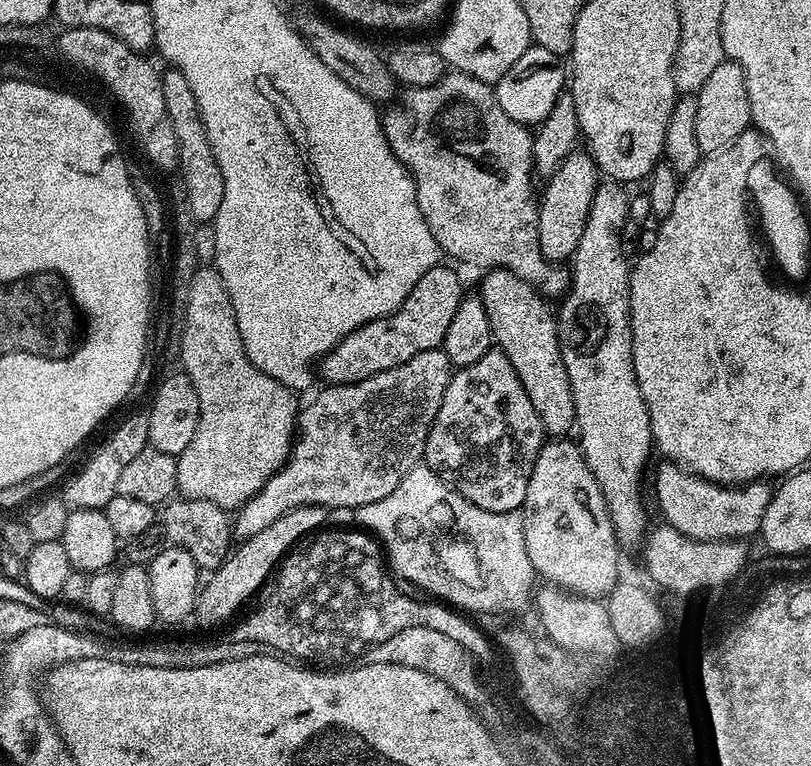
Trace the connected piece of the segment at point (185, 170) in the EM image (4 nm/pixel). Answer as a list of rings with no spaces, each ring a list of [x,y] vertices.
[[[175,66],[169,67],[161,75],[162,94],[166,98],[166,114],[170,114],[170,122],[174,126],[174,134],[178,138],[180,163],[178,173],[184,179],[184,192],[188,195],[188,212],[196,220],[215,221],[218,206],[222,206],[224,179],[222,170],[214,158],[214,150],[208,141],[206,126],[202,122],[202,114],[198,110],[198,98],[194,98],[194,90],[186,80],[186,74]]]

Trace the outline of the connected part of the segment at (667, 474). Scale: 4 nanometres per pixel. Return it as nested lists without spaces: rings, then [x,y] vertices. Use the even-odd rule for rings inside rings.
[[[664,462],[661,465],[656,472],[656,504],[664,515],[663,523],[695,540],[744,540],[759,533],[762,518],[766,514],[766,506],[770,506],[772,501],[774,488],[773,485],[768,485],[771,483],[753,480],[751,484],[739,486],[715,484],[692,472],[685,472],[674,463]]]

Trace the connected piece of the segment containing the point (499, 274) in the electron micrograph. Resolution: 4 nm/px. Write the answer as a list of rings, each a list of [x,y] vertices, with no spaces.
[[[505,268],[485,271],[483,276],[478,295],[490,318],[495,347],[510,358],[510,366],[514,366],[522,386],[526,386],[526,394],[530,394],[530,403],[538,410],[545,433],[552,438],[571,433],[576,423],[574,394],[570,390],[566,362],[562,362],[556,318],[553,309],[548,309],[549,301],[530,282]]]

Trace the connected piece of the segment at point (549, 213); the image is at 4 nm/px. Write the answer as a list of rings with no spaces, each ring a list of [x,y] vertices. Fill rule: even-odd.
[[[573,150],[558,166],[558,170],[547,177],[544,196],[539,197],[538,246],[547,260],[571,261],[578,242],[582,242],[582,230],[586,230],[586,218],[594,202],[598,187],[596,161],[584,150]],[[581,151],[581,152],[580,152]],[[564,260],[564,261],[560,261]]]

